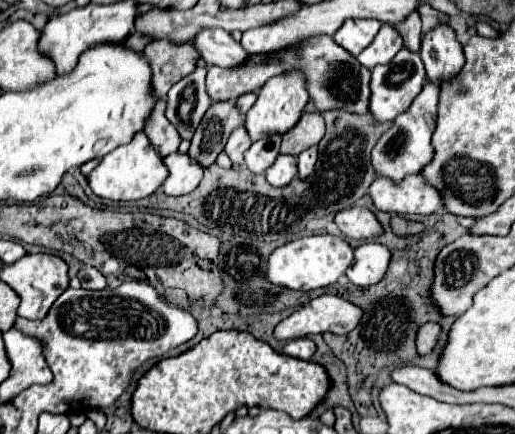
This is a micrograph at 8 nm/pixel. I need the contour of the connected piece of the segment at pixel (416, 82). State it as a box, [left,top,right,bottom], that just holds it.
[369,49,425,123]

